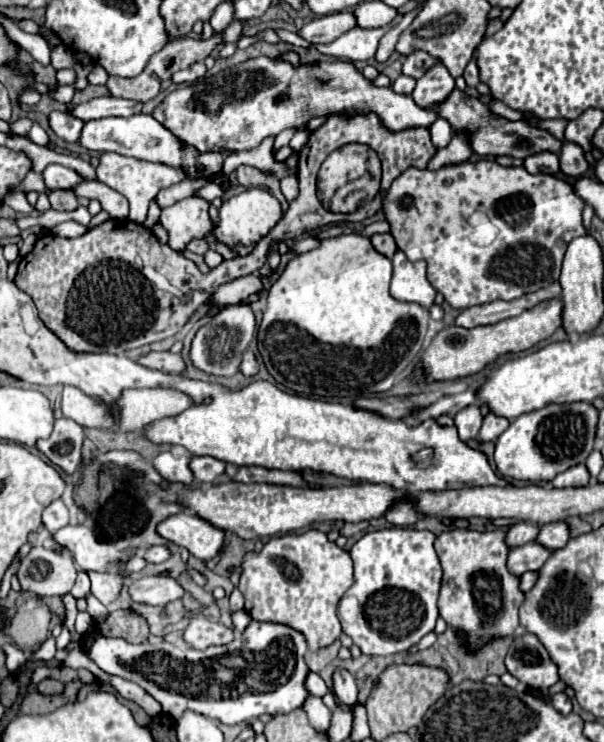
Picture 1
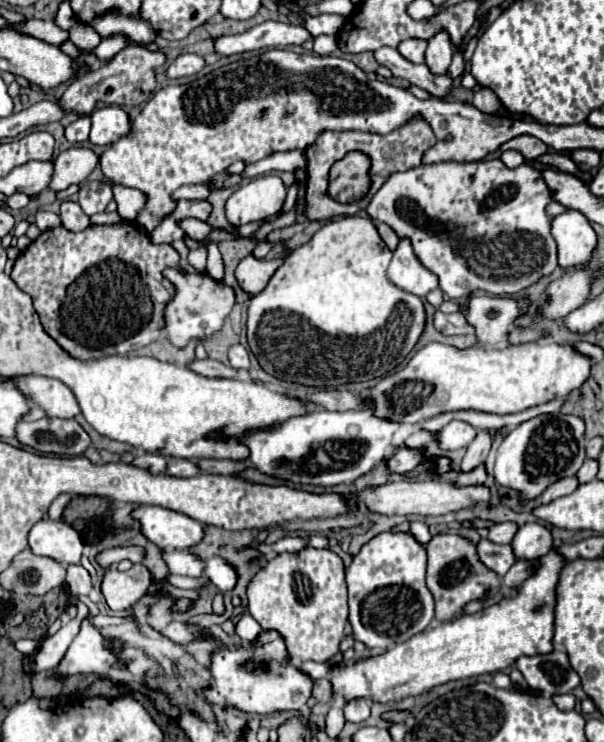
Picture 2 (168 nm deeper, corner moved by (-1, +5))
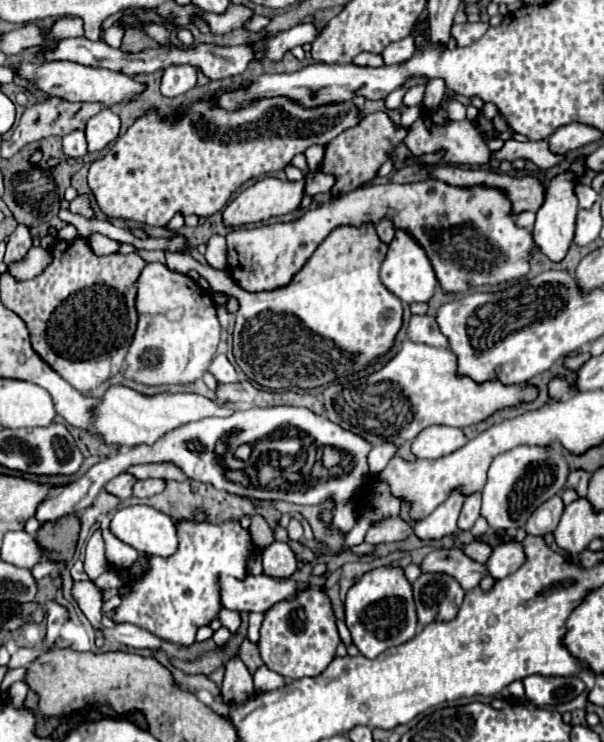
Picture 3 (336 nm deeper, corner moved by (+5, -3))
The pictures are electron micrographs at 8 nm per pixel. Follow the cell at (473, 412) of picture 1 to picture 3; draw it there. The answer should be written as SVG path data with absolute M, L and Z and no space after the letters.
M431 425L423 429L415 441L413 441L413 453L419 459L437 459L453 453L453 449L461 449L465 445L467 437L461 429L455 427L443 427L443 425Z

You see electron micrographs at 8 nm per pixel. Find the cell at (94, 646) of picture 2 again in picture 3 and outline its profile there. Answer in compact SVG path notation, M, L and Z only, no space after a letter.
M25 682L13 683L7 691L11 700L11 705L18 709L23 709L23 707L25 707L24 701L29 691L28 685Z

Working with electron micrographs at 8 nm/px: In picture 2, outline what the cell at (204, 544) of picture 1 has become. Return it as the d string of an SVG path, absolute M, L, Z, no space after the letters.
M141 505L131 511L131 517L139 521L141 533L157 547L169 549L189 549L203 539L203 525L183 513Z

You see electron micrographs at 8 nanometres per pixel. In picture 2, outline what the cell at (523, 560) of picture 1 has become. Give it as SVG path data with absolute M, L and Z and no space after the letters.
M479 539L475 543L475 549L479 561L499 577L503 577L515 563L515 557L511 557L511 545L495 545L487 539Z

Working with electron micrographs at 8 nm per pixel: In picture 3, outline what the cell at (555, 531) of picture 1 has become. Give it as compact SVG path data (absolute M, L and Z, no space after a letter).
M509 541L509 543L495 547L485 565L489 569L489 575L493 575L495 579L503 579L509 573L515 573L523 563L525 563L523 543Z

